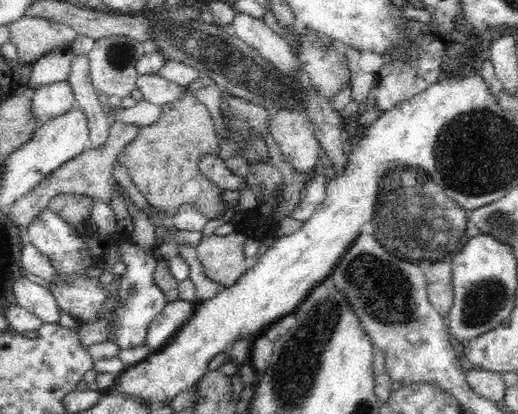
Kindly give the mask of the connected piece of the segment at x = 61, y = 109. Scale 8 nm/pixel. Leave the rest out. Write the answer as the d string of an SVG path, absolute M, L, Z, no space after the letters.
M67 80L38 86L31 93L31 111L40 124L60 114L66 114L76 107L75 104L75 96Z

